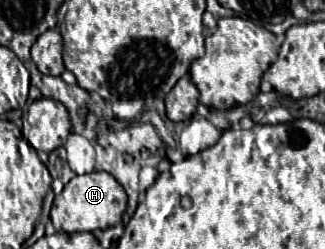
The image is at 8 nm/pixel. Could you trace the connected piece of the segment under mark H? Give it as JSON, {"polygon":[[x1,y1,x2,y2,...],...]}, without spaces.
{"polygon":[[94,171,86,175,76,175,64,187,60,195,56,195,50,211,51,222,56,231,76,233,76,231,94,231,108,229,122,221,122,213,126,211,126,193,122,185,106,171]]}

